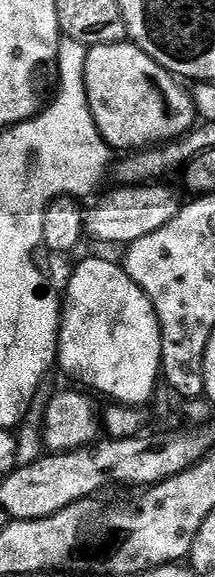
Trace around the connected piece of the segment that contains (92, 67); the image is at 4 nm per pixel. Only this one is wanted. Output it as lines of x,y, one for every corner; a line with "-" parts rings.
127,40
93,45
84,64
84,86
88,106
104,142
113,150
156,147
176,140
193,128
198,114
191,94
173,74
150,59
139,45

